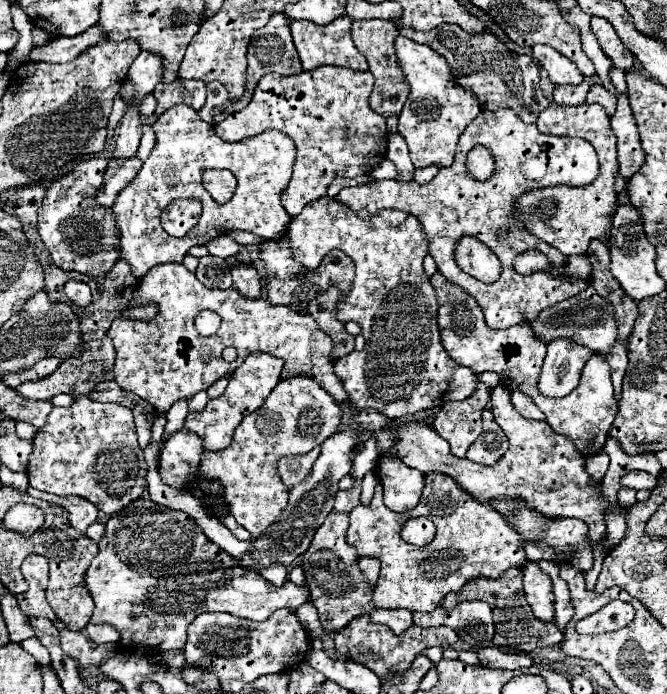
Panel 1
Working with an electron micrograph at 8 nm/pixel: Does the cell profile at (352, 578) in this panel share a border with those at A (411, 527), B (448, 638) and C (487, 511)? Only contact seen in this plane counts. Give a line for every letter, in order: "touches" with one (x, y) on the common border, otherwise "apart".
A: apart
B: touches (350, 621)
C: touches (346, 539)

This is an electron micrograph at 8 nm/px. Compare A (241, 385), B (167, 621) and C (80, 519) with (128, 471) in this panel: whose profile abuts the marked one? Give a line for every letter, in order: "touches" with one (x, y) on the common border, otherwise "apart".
A: apart
B: touches (124, 506)
C: touches (90, 502)

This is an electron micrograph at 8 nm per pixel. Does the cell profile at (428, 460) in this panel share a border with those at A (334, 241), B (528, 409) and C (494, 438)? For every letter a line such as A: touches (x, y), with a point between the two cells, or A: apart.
A: touches (372, 409)
B: touches (519, 412)
C: touches (504, 451)

